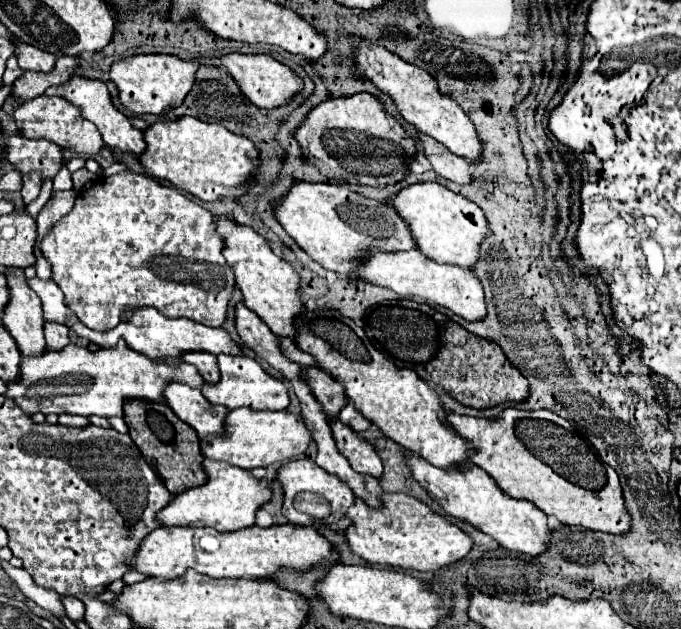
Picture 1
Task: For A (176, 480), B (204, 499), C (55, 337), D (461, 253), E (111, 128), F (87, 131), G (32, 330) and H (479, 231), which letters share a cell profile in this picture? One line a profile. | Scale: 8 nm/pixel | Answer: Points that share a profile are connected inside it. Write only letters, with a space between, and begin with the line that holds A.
A
B
C
D H
E
F
G

